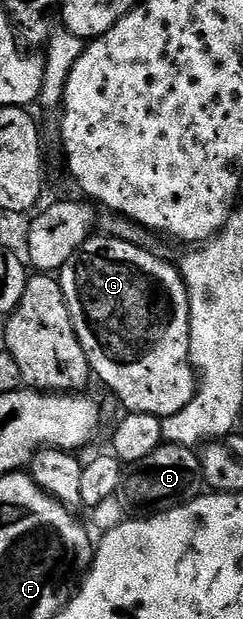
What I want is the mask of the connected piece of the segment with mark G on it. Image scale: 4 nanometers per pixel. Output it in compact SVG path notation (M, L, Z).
M91 235L81 246L74 251L74 257L60 270L60 283L64 290L64 298L68 302L68 314L72 318L72 326L80 338L80 346L84 346L84 354L90 363L90 371L98 376L114 391L114 396L126 407L127 413L139 412L140 414L152 414L159 418L165 418L172 414L180 414L188 402L198 393L198 378L194 370L194 363L190 361L190 307L188 306L188 290L182 281L182 273L174 268L166 260L153 256L146 248L133 244L130 240L121 240L118 236Z

